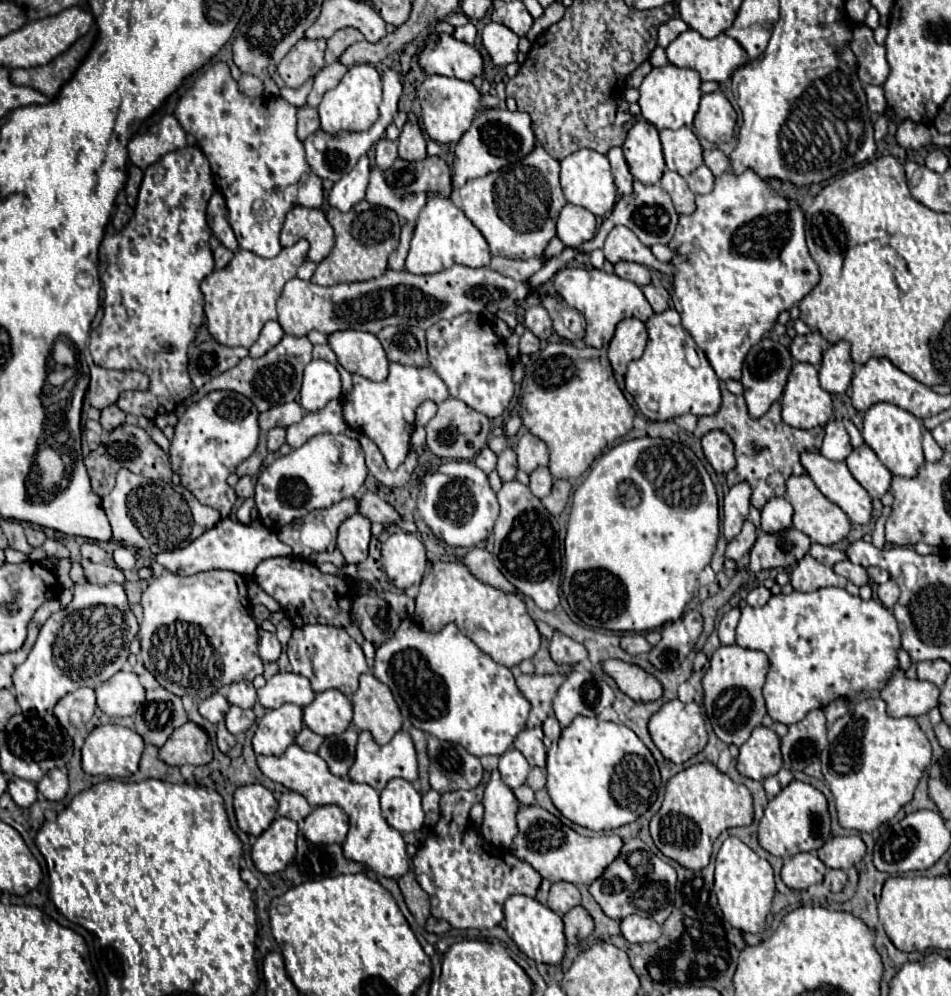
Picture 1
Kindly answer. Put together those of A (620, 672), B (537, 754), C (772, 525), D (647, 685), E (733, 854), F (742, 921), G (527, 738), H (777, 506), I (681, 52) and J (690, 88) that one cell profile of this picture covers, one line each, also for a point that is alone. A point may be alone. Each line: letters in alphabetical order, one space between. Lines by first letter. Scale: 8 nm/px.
A D
B G
C H
E F
I
J

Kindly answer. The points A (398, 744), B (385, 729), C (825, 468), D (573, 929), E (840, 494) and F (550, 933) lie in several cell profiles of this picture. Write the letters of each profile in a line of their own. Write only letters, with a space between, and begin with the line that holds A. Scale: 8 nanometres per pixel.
A
B
C E
D
F

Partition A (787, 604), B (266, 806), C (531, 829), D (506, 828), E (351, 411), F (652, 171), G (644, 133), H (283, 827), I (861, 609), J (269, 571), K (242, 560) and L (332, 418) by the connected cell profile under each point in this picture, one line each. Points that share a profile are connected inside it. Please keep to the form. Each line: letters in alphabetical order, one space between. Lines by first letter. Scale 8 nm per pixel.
A I
B
C
D
E
F G
H
J
K
L

